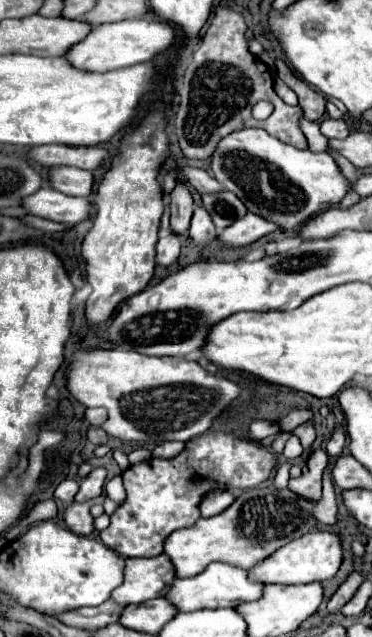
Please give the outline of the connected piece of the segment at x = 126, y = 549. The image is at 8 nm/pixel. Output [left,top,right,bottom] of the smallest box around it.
[99,432,277,558]

